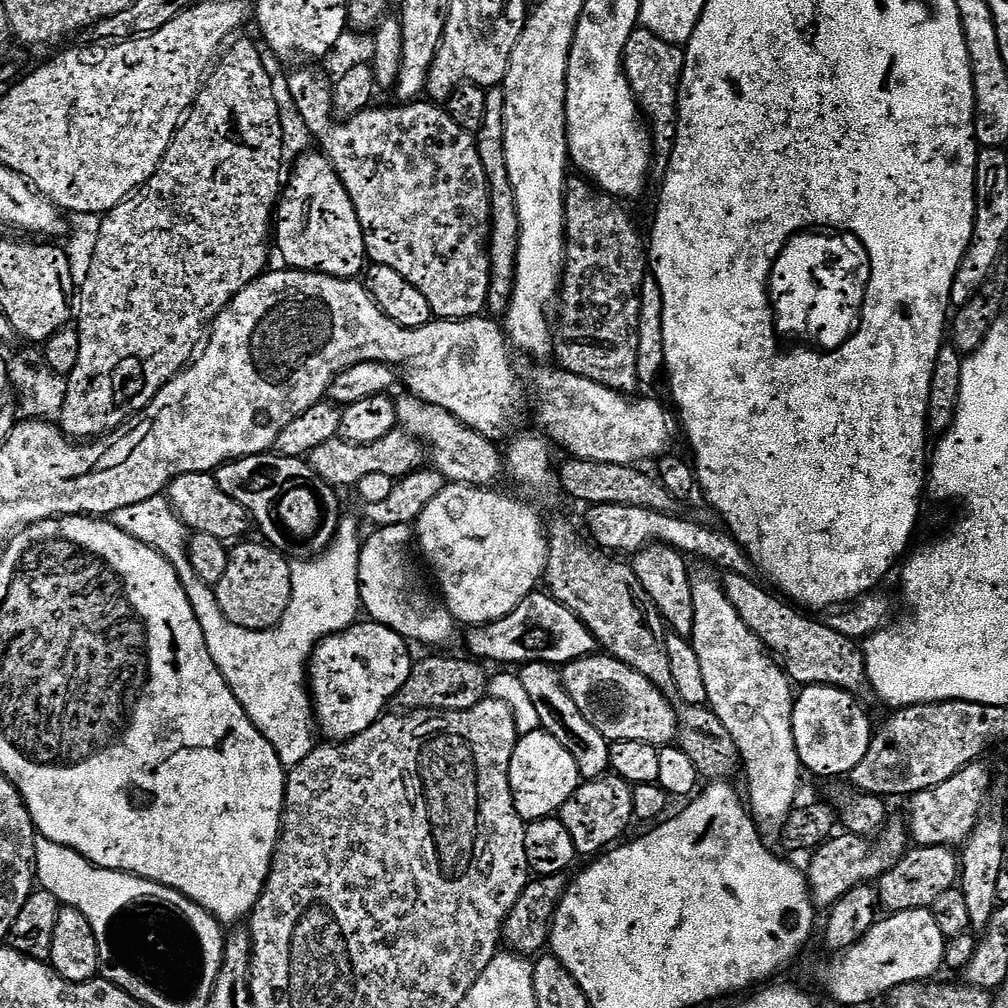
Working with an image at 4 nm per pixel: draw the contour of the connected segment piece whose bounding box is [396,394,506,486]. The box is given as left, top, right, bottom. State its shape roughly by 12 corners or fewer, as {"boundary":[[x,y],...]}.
{"boundary":[[411,394],[396,423],[454,484],[495,485],[493,441]]}

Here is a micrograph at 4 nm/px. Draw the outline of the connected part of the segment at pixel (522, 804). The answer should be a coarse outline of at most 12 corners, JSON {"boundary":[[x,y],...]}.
{"boundary":[[547,730],[519,737],[510,786],[525,822],[579,788],[574,754]]}

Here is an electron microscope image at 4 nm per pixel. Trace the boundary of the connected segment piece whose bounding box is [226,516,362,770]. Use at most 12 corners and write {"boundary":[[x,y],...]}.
{"boundary":[[343,517],[292,564],[290,618],[229,620],[236,697],[288,770],[318,744],[306,687],[321,640],[362,612],[362,538]]}

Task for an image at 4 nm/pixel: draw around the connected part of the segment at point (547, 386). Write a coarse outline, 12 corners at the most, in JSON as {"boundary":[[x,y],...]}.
{"boundary":[[567,370],[536,376],[536,416],[578,460],[639,465],[673,413]]}

